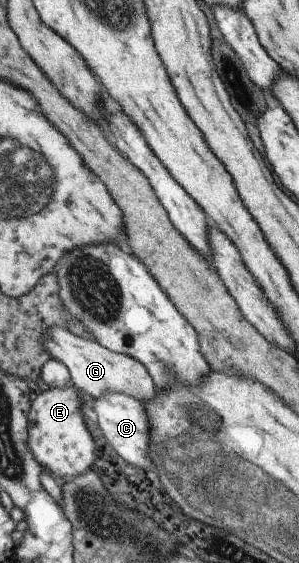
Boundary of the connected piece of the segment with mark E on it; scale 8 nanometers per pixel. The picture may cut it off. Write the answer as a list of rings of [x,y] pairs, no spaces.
[[[70,385],[70,387],[64,389],[51,388],[42,391],[37,396],[34,396],[29,410],[29,417],[27,417],[29,419],[27,445],[29,445],[31,453],[33,453],[33,457],[37,459],[37,463],[41,465],[44,471],[64,479],[78,477],[89,470],[95,460],[95,451],[97,451],[91,433],[83,419],[81,398],[79,389],[75,385]]]

